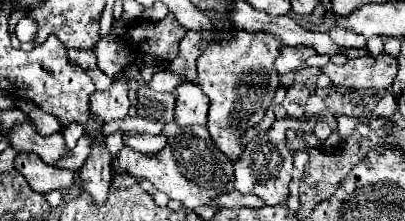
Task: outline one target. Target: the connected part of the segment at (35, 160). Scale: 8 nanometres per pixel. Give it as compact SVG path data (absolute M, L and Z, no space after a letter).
M20 153L16 157L16 169L28 179L28 185L38 193L70 189L76 181L76 171L46 165L36 153Z

